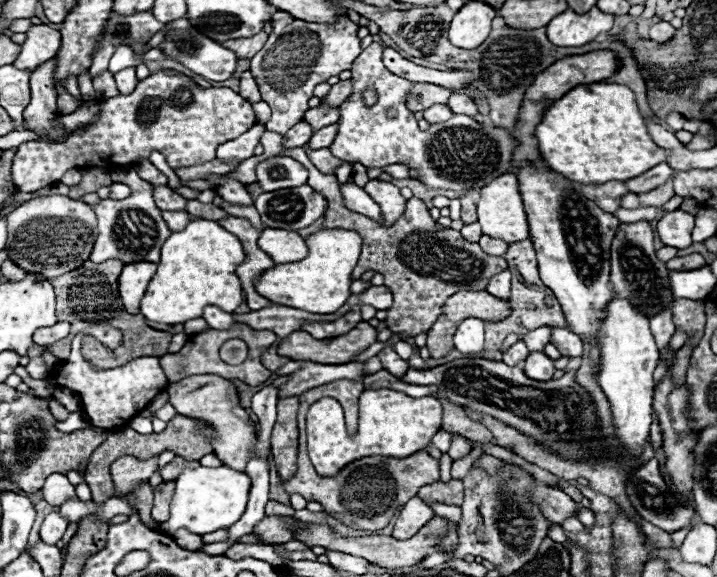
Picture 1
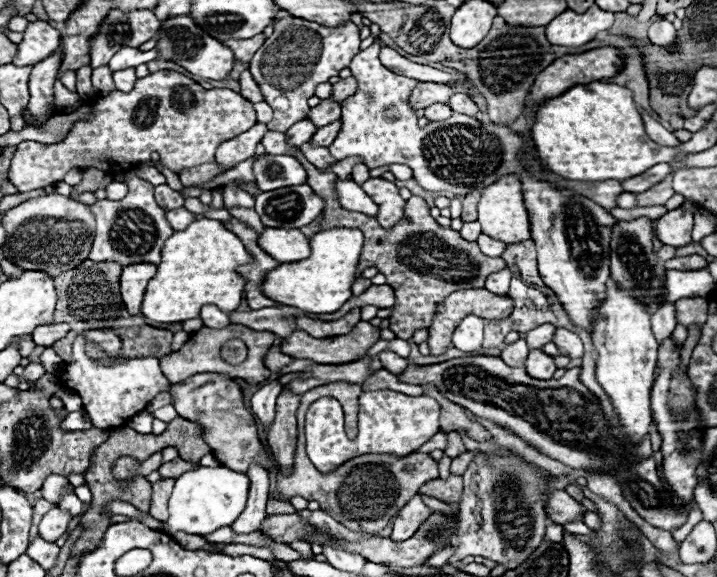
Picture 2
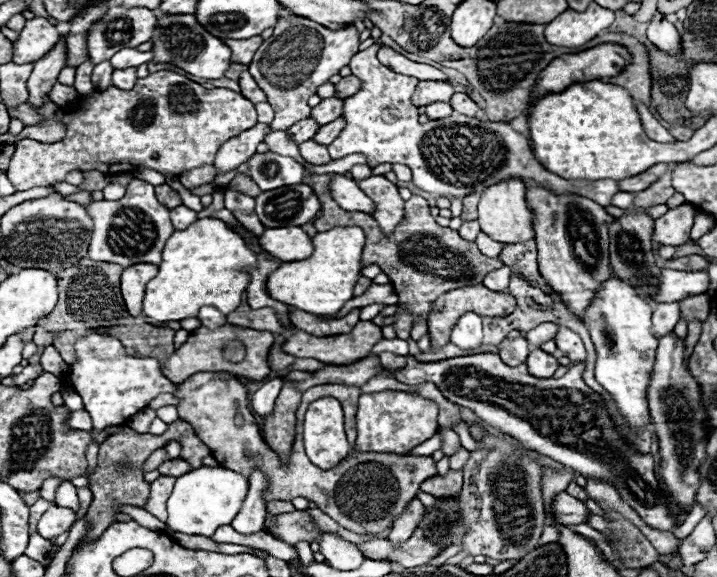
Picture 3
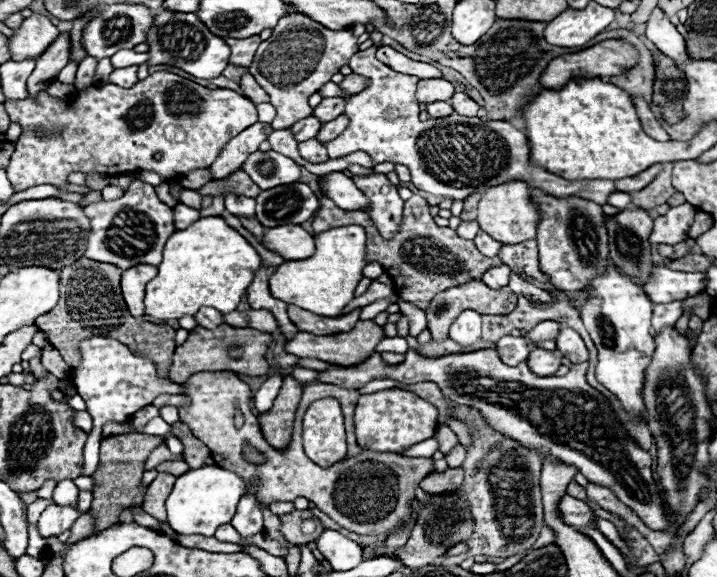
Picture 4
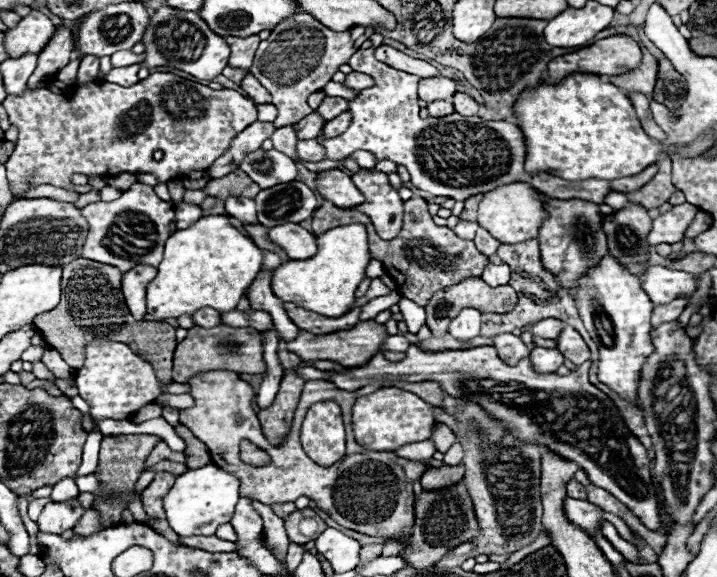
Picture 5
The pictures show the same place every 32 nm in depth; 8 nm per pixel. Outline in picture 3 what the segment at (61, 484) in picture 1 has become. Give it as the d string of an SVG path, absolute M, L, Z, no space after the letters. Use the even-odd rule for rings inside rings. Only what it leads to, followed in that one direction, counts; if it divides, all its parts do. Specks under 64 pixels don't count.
M48 478L44 484L42 484L42 488L40 488L40 498L44 498L44 500L54 500L54 492L56 492L56 488L60 486L60 480L58 478Z

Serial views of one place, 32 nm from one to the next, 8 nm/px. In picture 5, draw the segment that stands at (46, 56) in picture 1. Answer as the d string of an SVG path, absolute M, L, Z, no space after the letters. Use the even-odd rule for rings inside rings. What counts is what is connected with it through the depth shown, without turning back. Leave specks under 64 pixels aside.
M30 10L14 28L4 34L4 48L10 56L22 56L26 52L38 54L44 44L54 36L54 24L40 10Z

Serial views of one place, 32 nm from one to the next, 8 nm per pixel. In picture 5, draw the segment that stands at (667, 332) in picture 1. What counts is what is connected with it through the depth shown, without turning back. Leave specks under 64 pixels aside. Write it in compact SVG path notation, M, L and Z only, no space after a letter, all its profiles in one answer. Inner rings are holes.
M676 298L672 300L670 304L664 304L664 306L654 306L654 312L652 312L652 326L658 326L662 322L674 322L682 310L686 308L686 298Z

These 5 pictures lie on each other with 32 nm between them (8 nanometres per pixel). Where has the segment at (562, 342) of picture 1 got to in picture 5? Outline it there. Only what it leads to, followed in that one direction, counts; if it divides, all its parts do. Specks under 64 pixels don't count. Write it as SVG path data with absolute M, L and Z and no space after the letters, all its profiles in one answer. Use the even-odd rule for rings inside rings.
M566 326L562 334L558 336L558 348L574 364L582 364L590 358L590 348L586 346L582 336L572 326Z

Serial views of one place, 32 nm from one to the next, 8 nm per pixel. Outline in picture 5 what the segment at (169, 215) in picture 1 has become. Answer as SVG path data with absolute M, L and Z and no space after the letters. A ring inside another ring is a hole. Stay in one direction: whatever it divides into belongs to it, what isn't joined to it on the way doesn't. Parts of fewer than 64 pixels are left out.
M178 204L176 206L176 226L188 228L188 224L194 224L202 216L202 208L198 204Z

